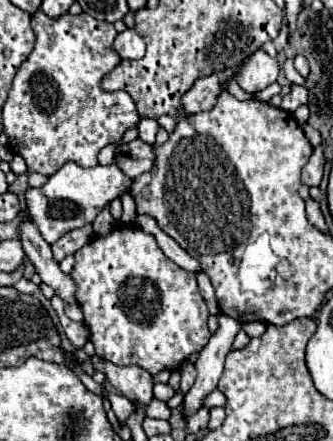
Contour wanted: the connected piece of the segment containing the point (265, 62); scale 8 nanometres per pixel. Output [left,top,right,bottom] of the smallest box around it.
[236,50,280,94]

